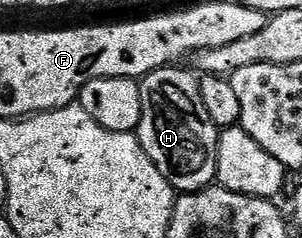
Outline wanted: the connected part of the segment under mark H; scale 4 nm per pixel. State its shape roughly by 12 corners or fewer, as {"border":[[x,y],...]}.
{"border":[[143,77],[138,135],[177,193],[216,180],[221,129],[200,81]]}

